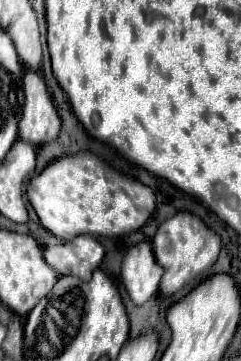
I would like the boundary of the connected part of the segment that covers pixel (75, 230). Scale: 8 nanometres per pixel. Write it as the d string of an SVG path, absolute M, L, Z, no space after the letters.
M94 154L62 156L50 162L30 180L26 194L42 226L60 240L74 240L82 234L106 238L124 236L140 230L156 208L154 192L148 186L132 178L128 180Z

